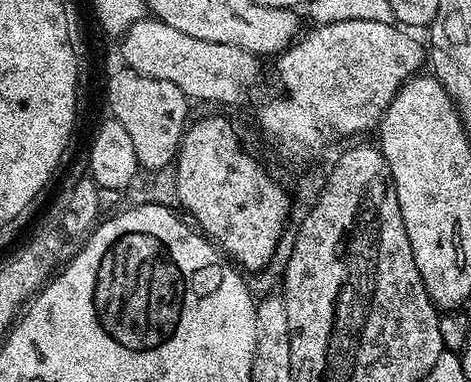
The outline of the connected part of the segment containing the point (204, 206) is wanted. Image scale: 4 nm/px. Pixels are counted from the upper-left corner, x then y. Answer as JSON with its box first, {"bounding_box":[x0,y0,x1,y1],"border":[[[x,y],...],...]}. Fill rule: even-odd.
{"bounding_box":[174,117,290,270],"border":[[[204,117],[195,121],[185,128],[174,162],[176,201],[189,213],[187,216],[195,222],[199,232],[223,250],[241,270],[264,269],[290,221],[289,190],[284,190],[240,146],[236,129],[226,118]]]}

